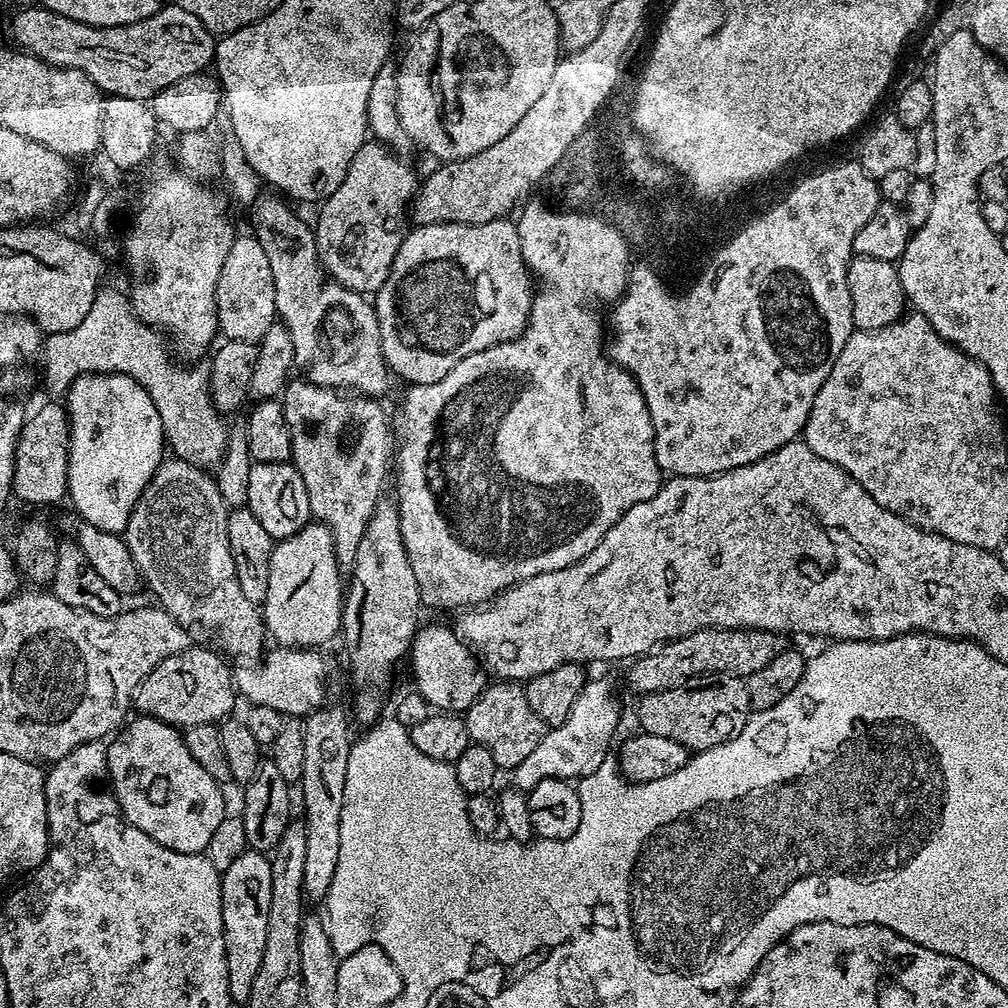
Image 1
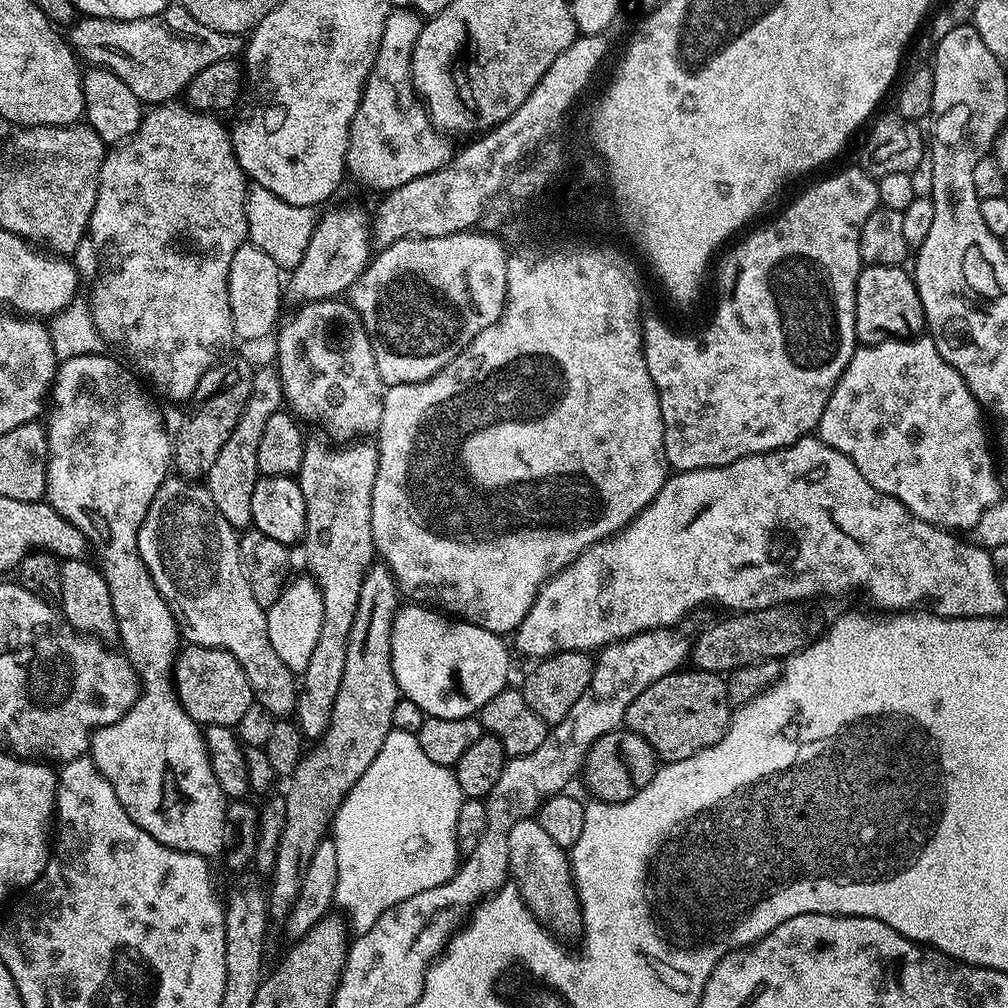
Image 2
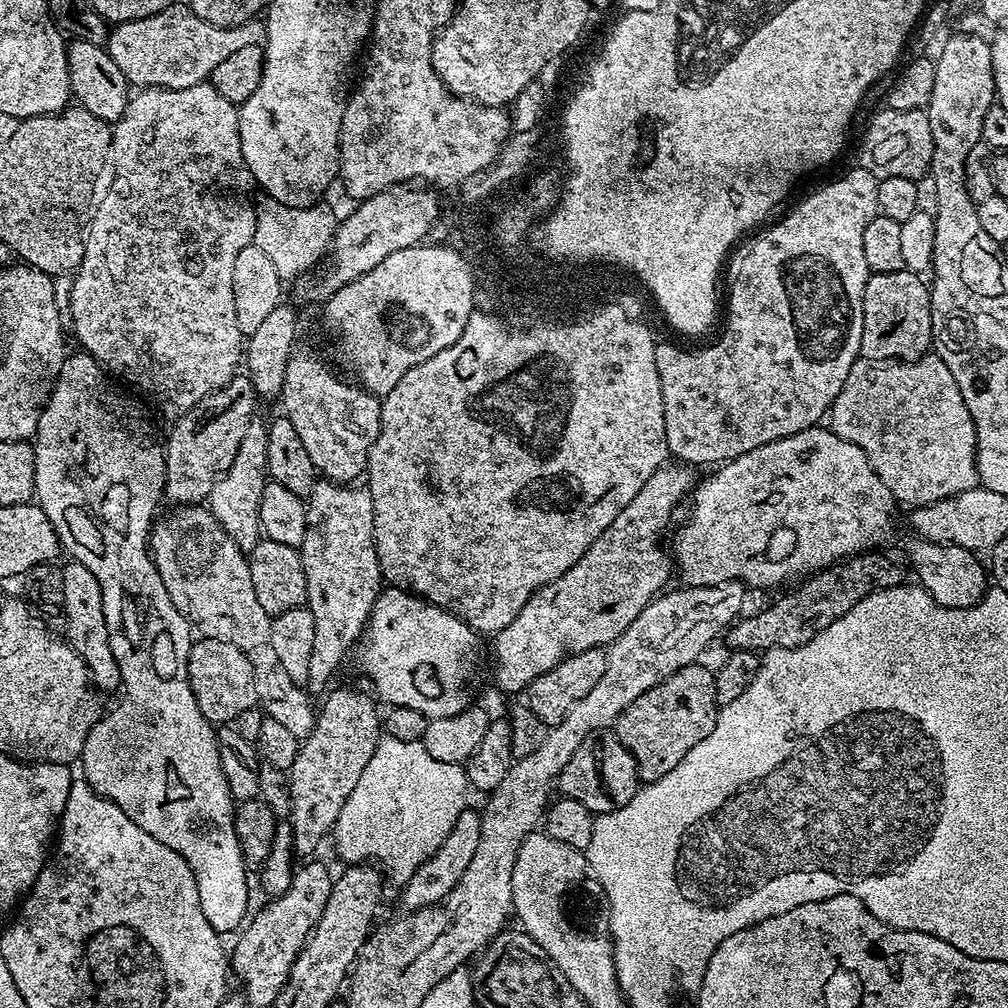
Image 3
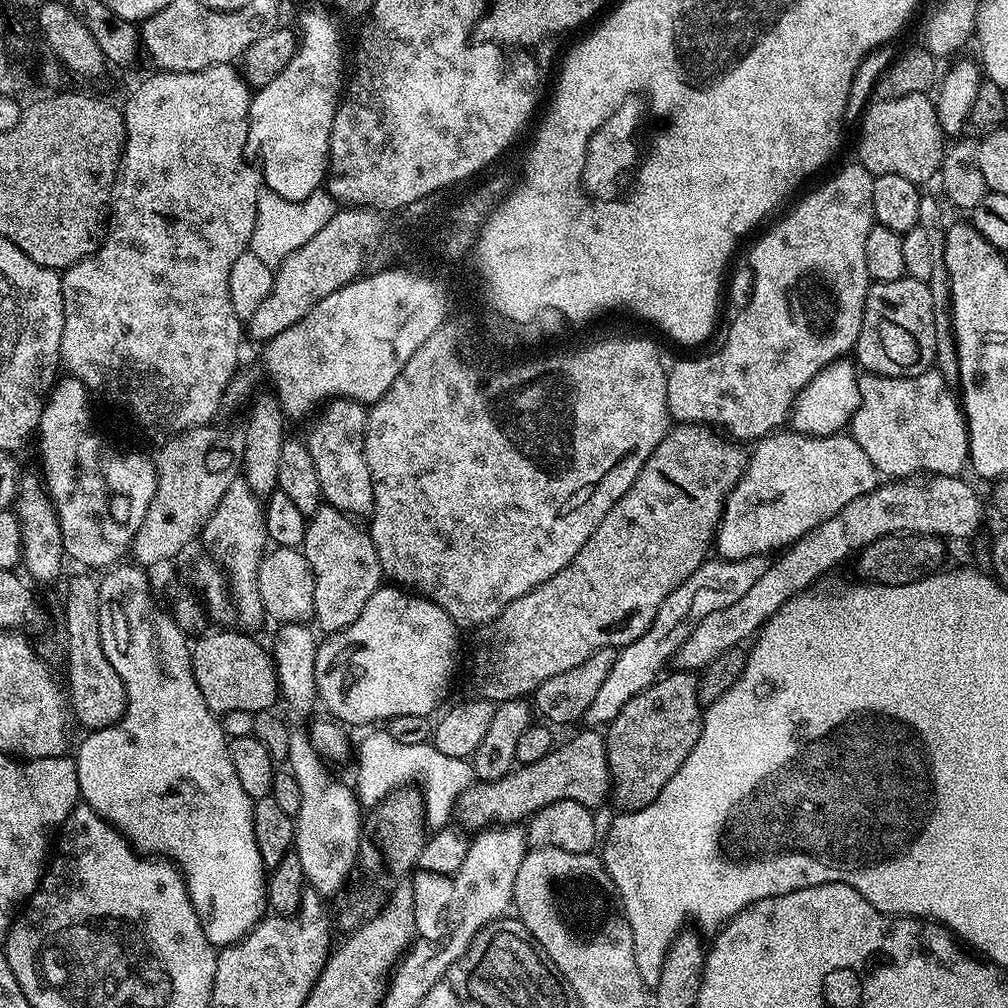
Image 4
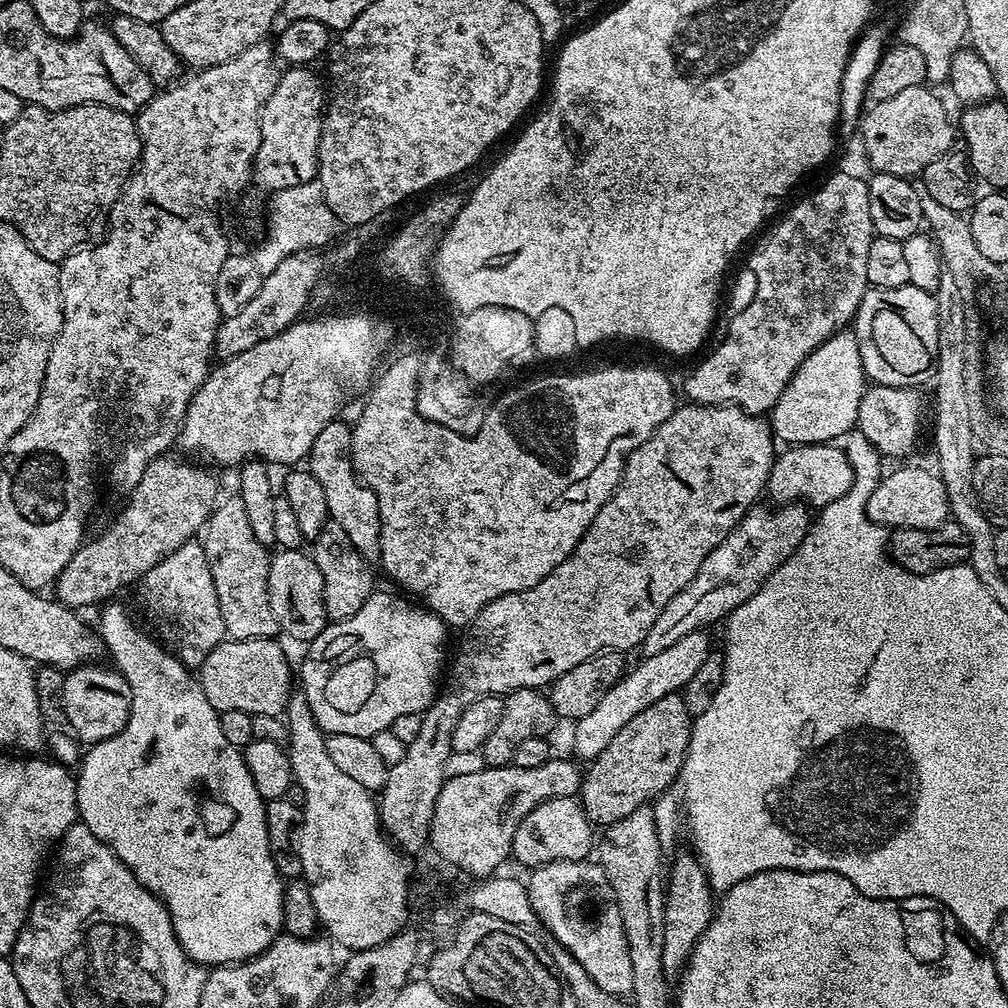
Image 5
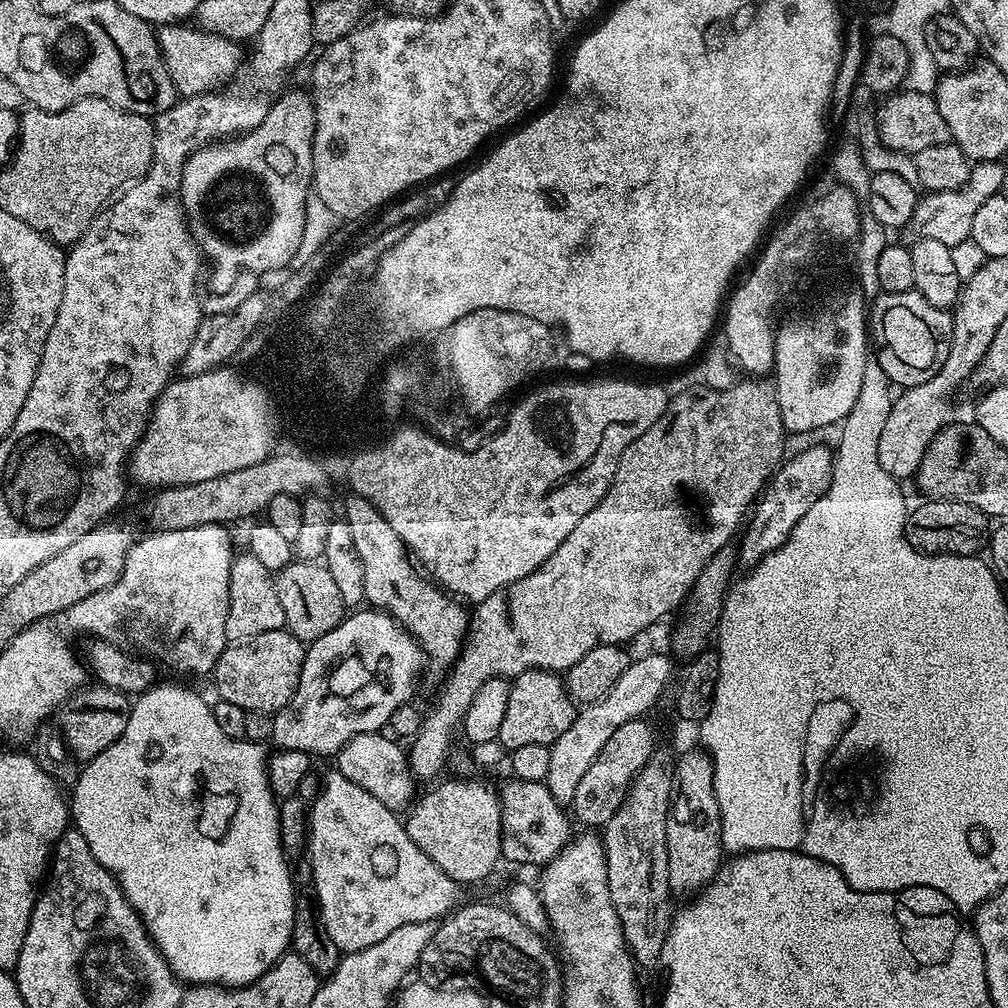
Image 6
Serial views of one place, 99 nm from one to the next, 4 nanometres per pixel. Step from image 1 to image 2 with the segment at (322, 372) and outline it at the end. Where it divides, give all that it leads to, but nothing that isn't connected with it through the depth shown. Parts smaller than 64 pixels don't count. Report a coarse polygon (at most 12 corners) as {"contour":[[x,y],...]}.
{"contour":[[299,305],[275,333],[285,405],[336,442],[380,427],[360,315]]}

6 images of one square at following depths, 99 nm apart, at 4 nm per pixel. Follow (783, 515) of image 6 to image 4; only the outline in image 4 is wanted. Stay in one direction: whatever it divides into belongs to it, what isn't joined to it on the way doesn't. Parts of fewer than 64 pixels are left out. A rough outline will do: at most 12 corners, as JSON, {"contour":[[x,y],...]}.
{"contour":[[709,559],[617,651],[585,725],[611,724],[694,626],[734,606],[769,561]]}

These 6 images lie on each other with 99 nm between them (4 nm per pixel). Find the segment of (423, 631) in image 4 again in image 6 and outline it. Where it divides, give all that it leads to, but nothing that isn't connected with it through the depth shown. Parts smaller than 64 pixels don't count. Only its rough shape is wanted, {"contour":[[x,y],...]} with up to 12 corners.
{"contour":[[364,608],[309,643],[271,743],[335,755],[381,731],[426,657]]}

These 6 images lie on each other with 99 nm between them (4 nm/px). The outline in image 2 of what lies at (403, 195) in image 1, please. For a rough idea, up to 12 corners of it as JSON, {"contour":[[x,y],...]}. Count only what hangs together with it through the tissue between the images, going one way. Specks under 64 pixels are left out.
{"contour":[[336,208],[291,269],[292,306],[347,293],[374,255],[370,216]]}

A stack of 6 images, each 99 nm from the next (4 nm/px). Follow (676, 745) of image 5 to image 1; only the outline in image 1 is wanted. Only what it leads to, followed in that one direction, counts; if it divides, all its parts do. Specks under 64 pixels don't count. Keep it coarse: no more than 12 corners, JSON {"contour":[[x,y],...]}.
{"contour":[[739,676],[639,697],[639,727],[692,754],[738,738]]}

